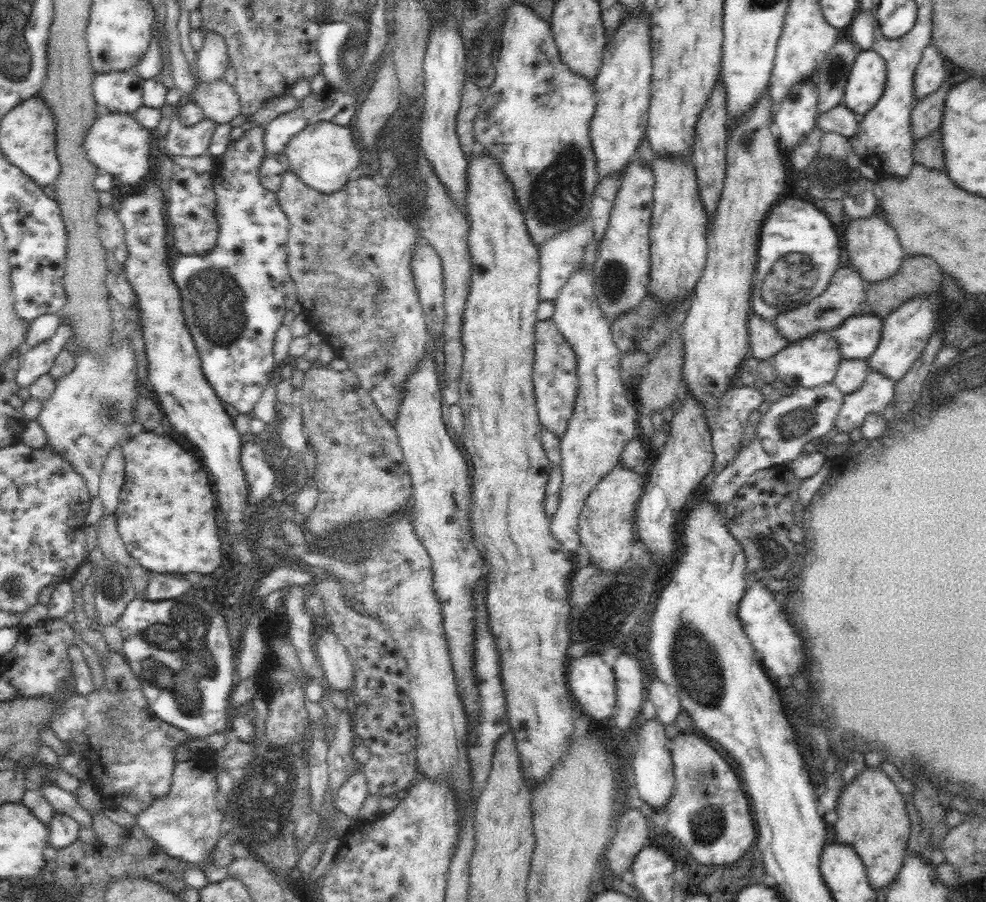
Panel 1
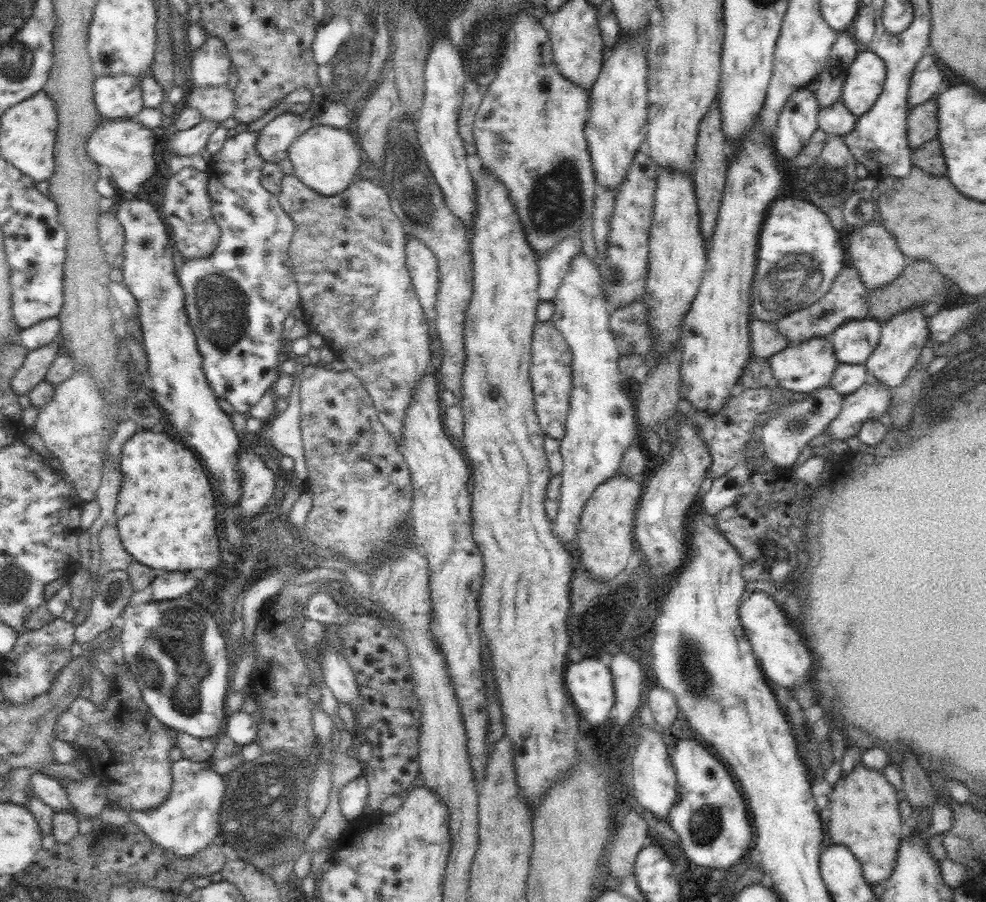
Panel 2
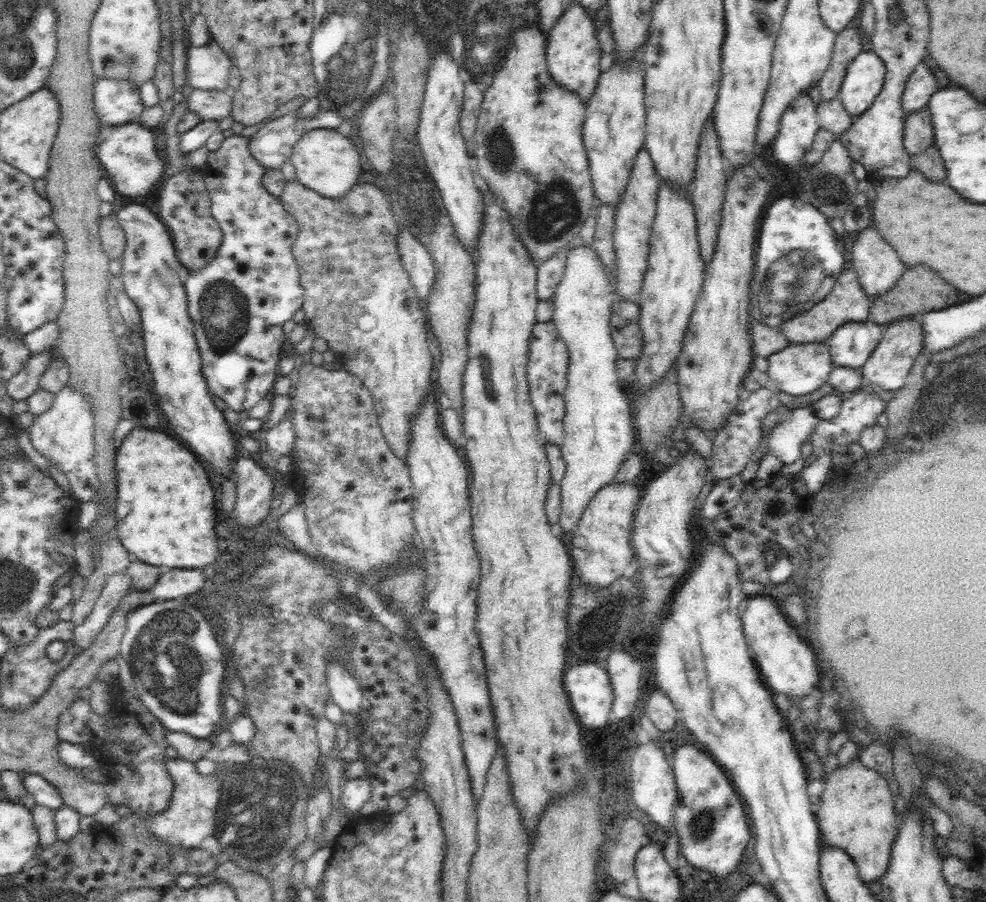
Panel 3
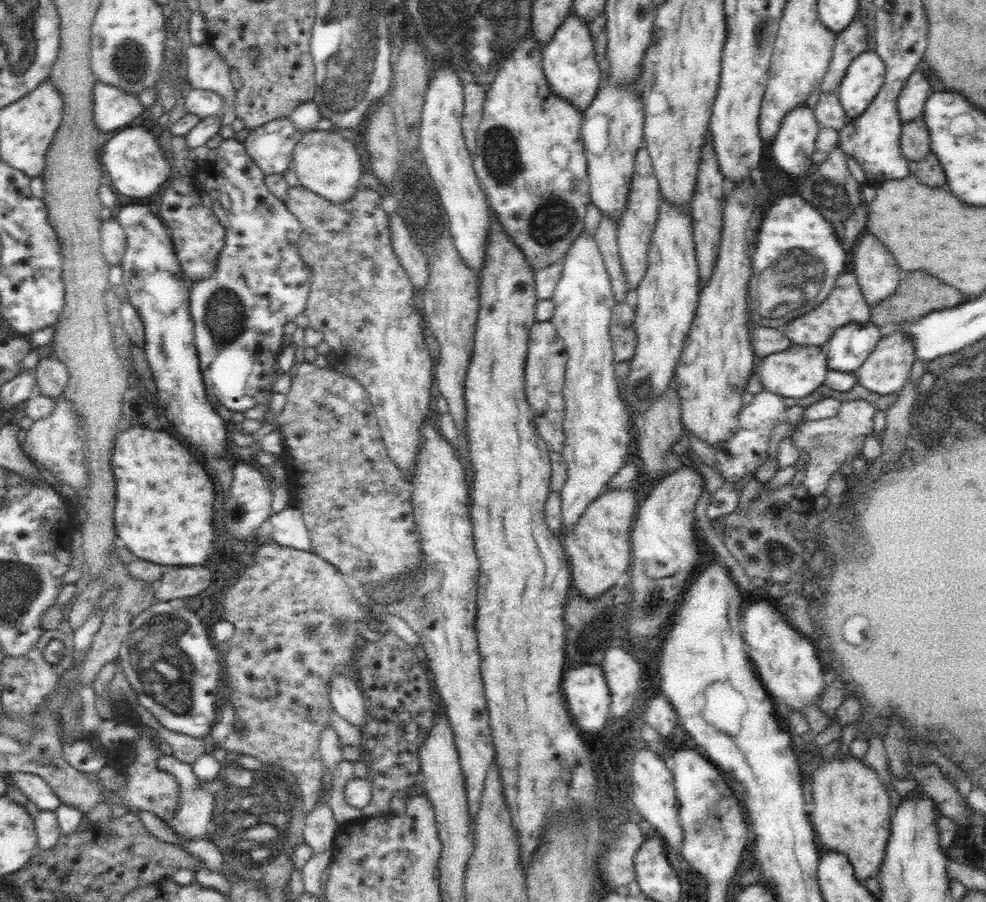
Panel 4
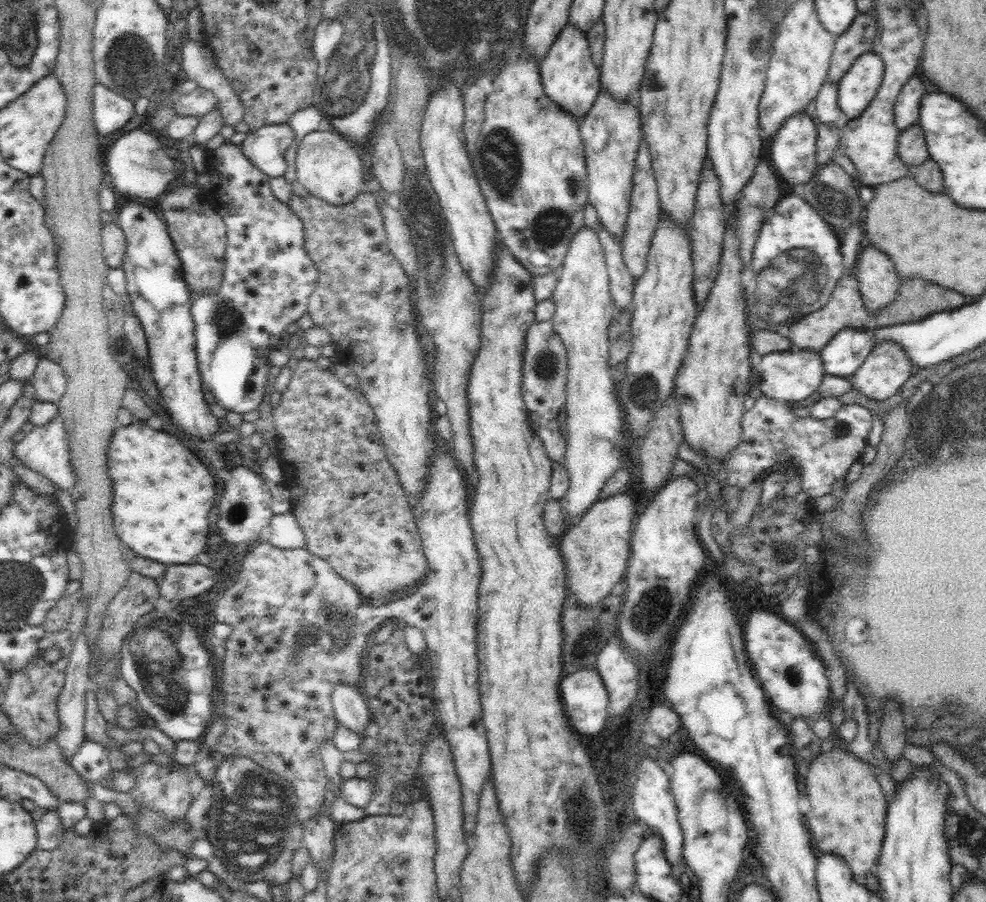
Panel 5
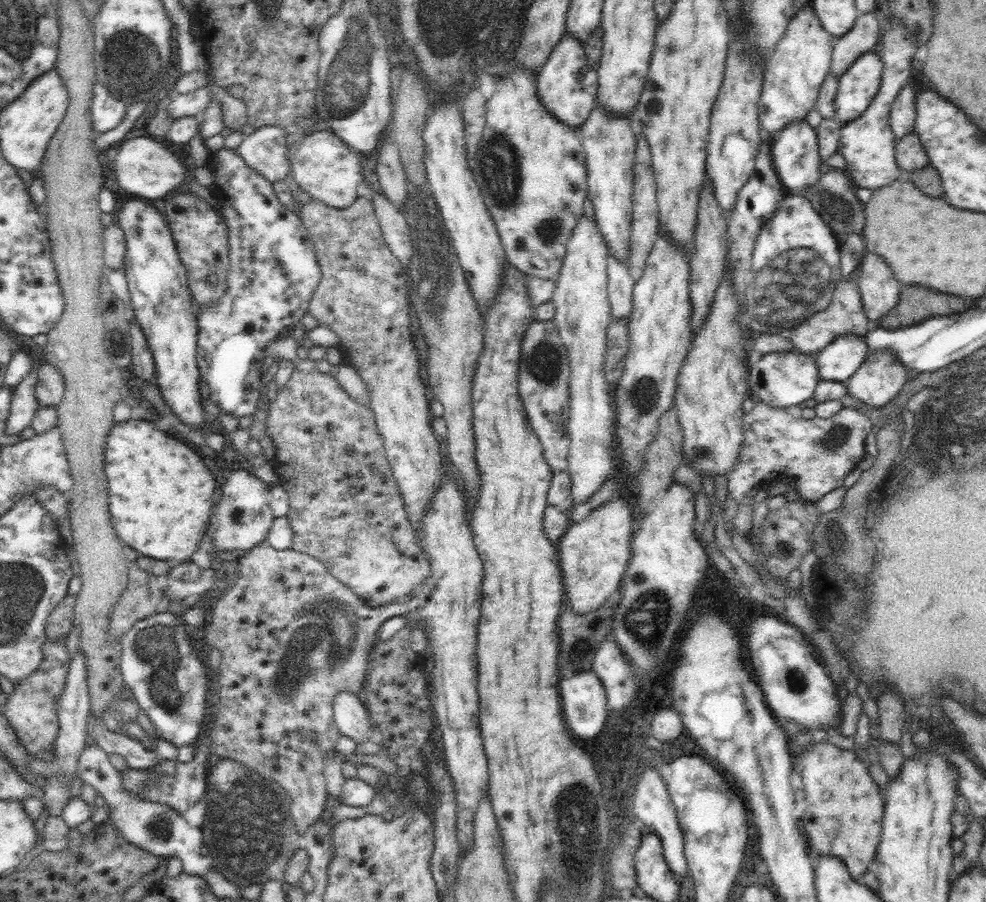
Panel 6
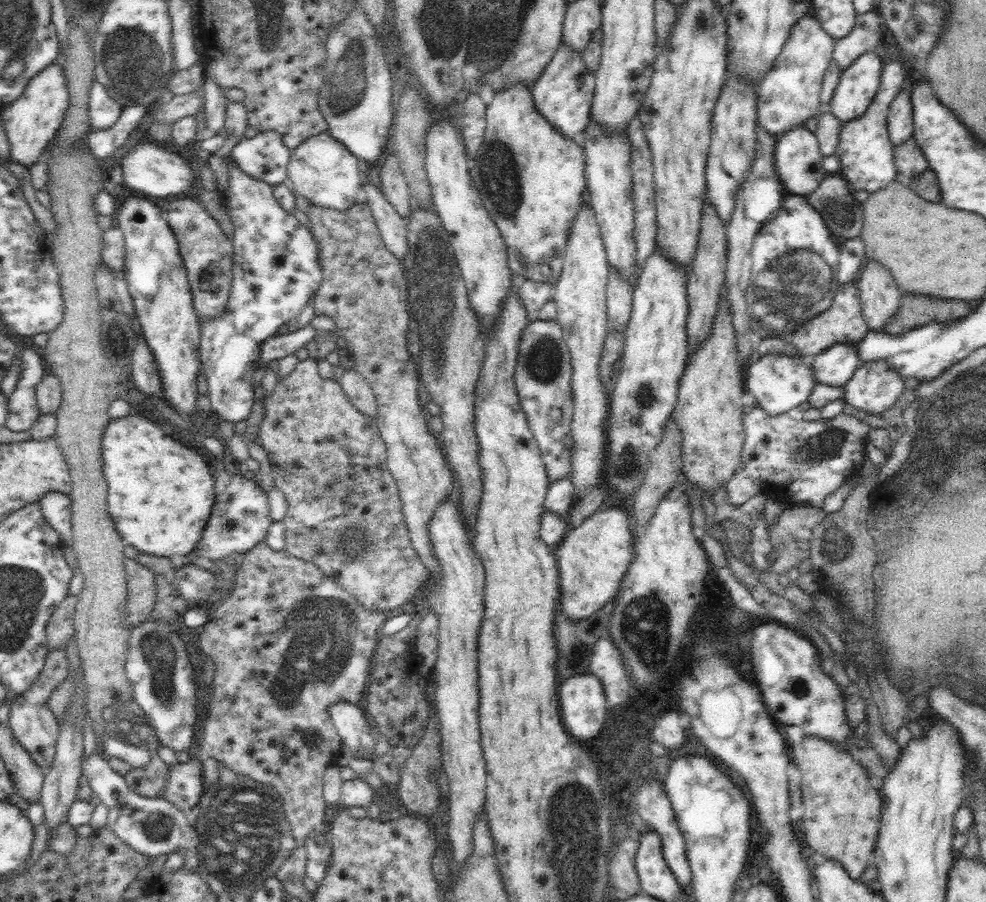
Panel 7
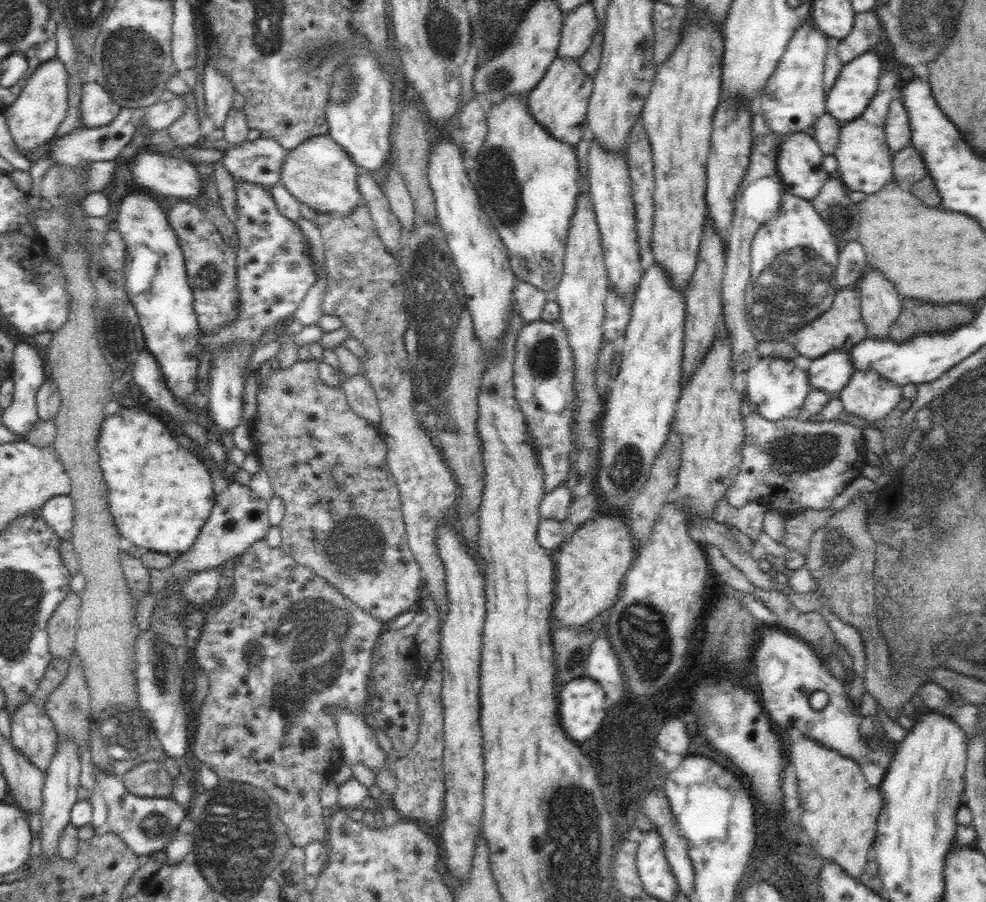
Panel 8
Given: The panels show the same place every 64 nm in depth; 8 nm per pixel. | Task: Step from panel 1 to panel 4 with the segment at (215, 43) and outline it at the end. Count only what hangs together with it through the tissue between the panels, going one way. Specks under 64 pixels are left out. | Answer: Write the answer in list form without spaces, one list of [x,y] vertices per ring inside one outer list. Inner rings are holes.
[[[209,40],[199,45],[191,44],[187,49],[183,59],[183,76],[186,83],[190,83],[194,89],[206,89],[217,92],[224,96],[224,112],[221,117],[221,126],[228,126],[237,118],[237,105],[235,93],[232,87],[233,73],[226,65],[226,61],[219,55],[219,52],[211,45]]]

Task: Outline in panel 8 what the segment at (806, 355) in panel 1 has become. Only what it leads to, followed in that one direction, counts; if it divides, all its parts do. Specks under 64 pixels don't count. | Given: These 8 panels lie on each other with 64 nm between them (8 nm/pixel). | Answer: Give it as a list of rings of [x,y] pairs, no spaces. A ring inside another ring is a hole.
[[[774,356],[756,358],[751,367],[745,372],[747,382],[745,392],[751,403],[757,407],[764,418],[780,420],[787,417],[794,409],[800,409],[808,396],[811,384],[808,382],[806,370],[802,370],[795,362],[787,358]]]

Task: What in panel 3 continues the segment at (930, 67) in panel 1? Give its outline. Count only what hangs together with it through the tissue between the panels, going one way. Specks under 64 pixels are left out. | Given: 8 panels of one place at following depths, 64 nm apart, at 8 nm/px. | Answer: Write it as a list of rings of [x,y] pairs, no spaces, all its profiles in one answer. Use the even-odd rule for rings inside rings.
[[[926,62],[918,64],[905,84],[901,98],[904,114],[907,115],[917,110],[922,110],[929,103],[930,97],[938,91],[938,83],[932,70],[926,66]]]

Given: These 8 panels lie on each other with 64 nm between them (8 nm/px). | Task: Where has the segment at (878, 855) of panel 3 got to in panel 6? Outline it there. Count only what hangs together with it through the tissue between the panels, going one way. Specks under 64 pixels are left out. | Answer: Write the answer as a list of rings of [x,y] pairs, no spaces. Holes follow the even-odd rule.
[[[827,741],[808,746],[802,754],[802,778],[808,802],[802,818],[810,838],[808,844],[822,854],[834,854],[844,860],[852,878],[861,882],[868,864],[875,859],[880,842],[886,806],[884,793],[878,792],[870,769],[858,759],[856,751],[841,750]]]

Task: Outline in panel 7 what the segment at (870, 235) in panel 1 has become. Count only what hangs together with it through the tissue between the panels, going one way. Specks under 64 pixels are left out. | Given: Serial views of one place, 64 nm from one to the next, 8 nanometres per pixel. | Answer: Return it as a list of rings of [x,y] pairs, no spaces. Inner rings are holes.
[[[870,260],[866,266],[863,264],[855,283],[868,329],[884,332],[886,323],[900,307],[903,292],[900,292],[898,286],[894,284],[890,272],[886,272],[886,268],[882,268],[874,260]]]

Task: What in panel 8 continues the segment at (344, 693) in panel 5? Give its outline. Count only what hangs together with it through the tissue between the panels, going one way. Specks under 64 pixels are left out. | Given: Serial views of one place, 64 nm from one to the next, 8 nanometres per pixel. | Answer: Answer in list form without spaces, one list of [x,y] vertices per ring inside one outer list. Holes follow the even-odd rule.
[[[331,708],[331,713],[337,720],[337,731],[342,744],[343,757],[347,761],[347,764],[362,763],[374,773],[384,769],[388,754],[380,748],[375,729],[365,720],[364,715],[354,714],[347,710],[347,708]]]

